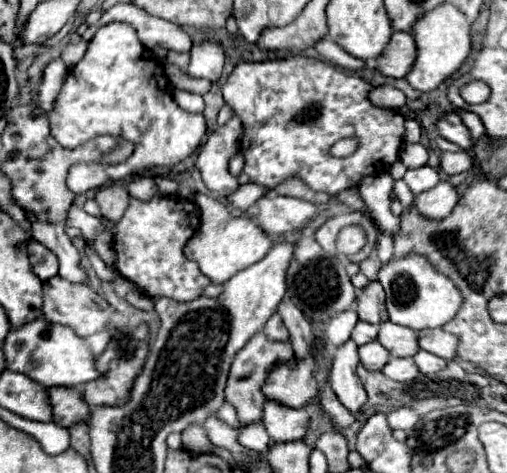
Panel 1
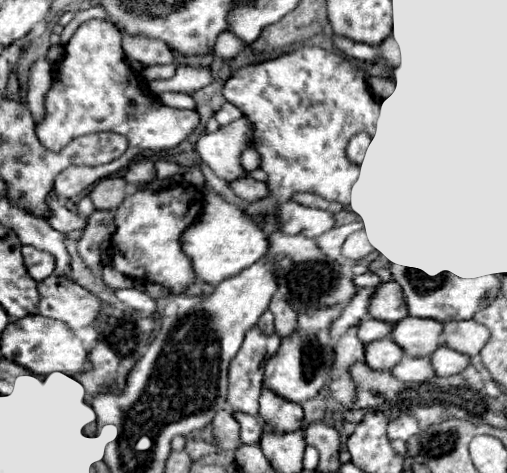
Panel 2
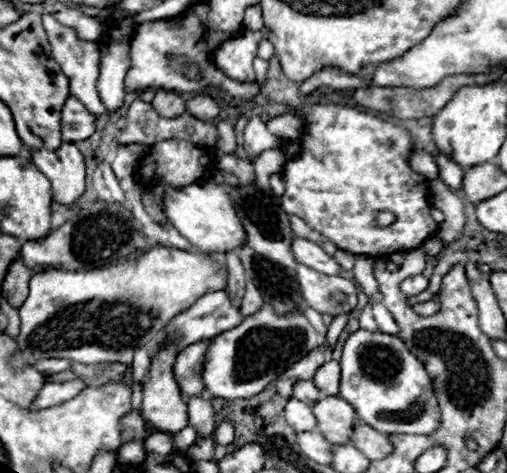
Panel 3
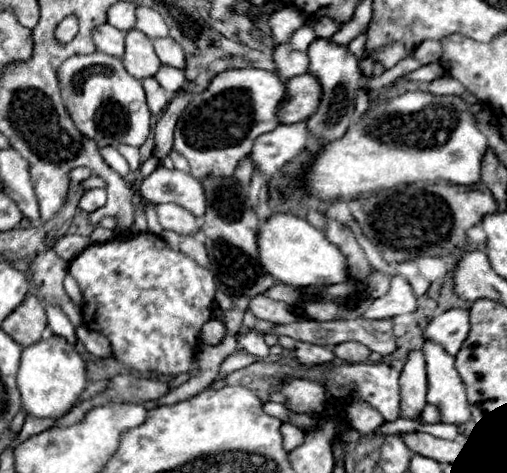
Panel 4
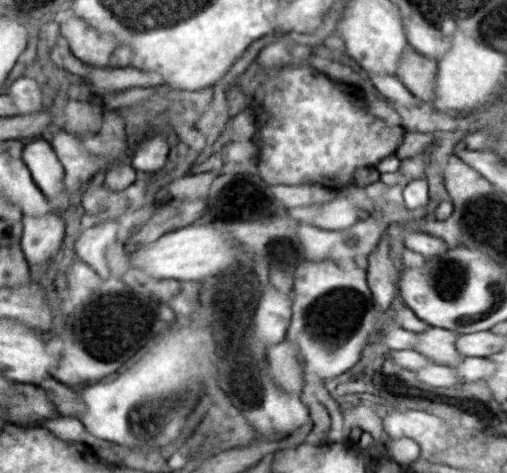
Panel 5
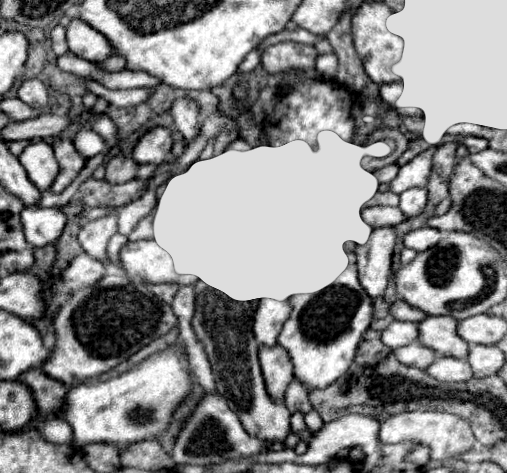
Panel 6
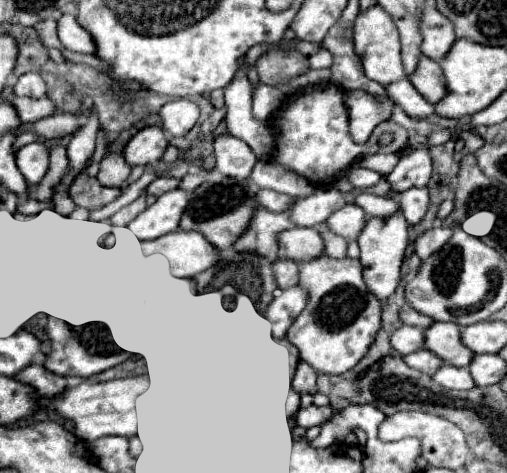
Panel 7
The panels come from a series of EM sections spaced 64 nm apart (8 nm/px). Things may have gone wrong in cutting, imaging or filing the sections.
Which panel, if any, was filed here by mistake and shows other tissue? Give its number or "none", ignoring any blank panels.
none

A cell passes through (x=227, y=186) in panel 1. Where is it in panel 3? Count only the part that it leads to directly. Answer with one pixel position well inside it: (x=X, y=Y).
(x=257, y=137)

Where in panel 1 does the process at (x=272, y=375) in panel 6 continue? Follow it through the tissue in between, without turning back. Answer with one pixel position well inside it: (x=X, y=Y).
(x=284, y=425)

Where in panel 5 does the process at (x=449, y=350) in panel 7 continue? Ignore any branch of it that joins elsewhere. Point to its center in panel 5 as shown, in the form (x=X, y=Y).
(x=437, y=344)

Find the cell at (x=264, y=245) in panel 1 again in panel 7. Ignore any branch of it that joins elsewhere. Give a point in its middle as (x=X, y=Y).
(x=179, y=256)

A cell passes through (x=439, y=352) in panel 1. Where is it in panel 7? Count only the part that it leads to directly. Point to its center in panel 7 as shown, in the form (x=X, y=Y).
(x=485, y=338)

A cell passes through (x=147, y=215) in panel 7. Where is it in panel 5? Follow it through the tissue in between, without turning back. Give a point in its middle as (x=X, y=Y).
(x=177, y=215)

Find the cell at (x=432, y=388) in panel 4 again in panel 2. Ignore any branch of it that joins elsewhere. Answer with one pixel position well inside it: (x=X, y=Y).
(x=32, y=231)

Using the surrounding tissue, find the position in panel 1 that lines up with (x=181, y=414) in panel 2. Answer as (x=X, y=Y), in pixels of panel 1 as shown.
(x=177, y=416)

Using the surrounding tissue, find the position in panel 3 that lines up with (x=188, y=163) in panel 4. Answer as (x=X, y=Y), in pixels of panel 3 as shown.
(x=308, y=313)

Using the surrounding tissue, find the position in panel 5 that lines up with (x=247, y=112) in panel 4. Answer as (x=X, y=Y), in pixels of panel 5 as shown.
(x=315, y=340)

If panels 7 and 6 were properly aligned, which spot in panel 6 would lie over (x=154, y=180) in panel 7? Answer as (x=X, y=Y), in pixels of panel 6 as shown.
(x=162, y=175)

